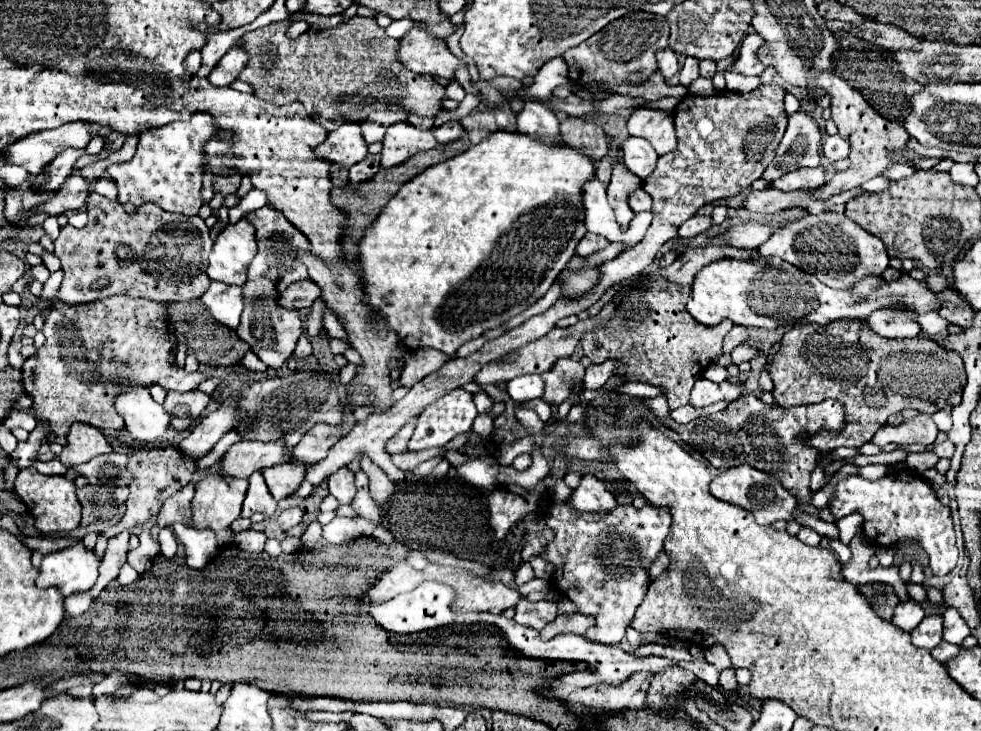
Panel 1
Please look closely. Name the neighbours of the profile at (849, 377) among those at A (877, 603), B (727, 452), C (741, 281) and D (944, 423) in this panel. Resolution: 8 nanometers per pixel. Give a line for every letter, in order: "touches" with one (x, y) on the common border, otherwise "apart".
A: apart
B: touches (822, 429)
C: touches (827, 323)
D: touches (942, 409)

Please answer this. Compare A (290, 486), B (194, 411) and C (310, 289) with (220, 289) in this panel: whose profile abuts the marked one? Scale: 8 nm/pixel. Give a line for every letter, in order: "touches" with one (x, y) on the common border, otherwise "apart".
A: apart
B: apart
C: apart

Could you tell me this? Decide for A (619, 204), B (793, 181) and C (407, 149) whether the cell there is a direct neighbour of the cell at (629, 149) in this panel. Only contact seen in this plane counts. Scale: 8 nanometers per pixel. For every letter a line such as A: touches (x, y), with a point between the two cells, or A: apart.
A: touches (630, 170)
B: apart
C: apart

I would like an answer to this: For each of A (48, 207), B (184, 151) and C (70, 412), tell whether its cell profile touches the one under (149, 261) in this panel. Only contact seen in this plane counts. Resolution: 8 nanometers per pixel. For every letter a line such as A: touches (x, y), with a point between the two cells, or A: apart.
A: touches (86, 198)
B: touches (166, 210)
C: touches (111, 295)

